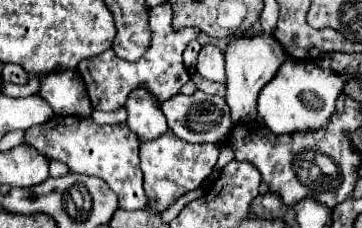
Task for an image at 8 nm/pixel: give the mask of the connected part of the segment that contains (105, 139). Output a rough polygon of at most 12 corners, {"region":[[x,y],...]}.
{"region":[[53,117],[23,141],[103,179],[121,209],[147,207],[127,123]]}

